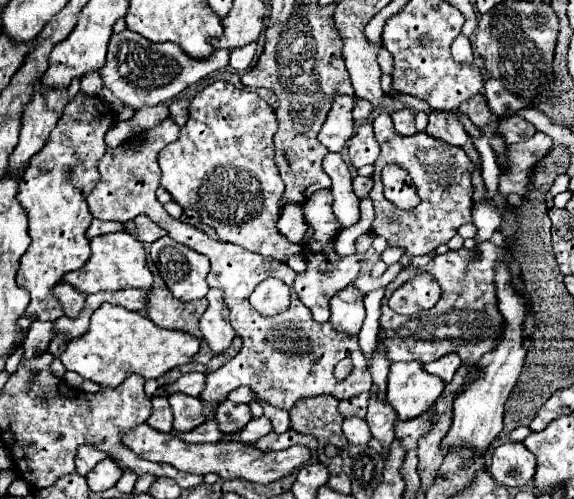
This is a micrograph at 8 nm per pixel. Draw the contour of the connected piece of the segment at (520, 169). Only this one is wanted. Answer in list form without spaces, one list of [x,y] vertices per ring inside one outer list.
[[[543,132],[531,136],[525,142],[507,146],[507,152],[503,156],[505,162],[503,162],[503,166],[499,166],[499,170],[501,170],[499,194],[507,196],[507,194],[515,192],[515,194],[523,196],[527,192],[531,168],[535,166],[535,162],[539,158],[543,158],[551,150],[551,146],[553,146],[553,140]]]

